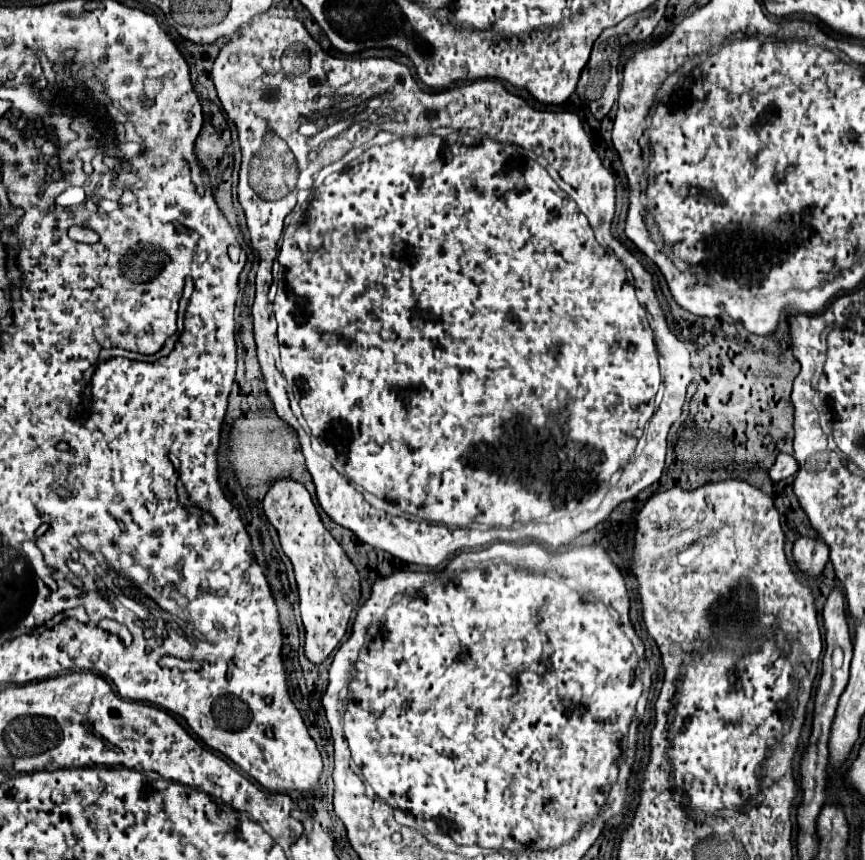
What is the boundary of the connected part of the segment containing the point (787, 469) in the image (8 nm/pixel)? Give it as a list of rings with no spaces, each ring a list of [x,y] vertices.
[[[781,453],[781,455],[775,459],[773,467],[769,469],[769,477],[771,477],[773,483],[777,483],[777,481],[781,481],[781,479],[785,479],[785,477],[795,475],[797,469],[799,469],[799,467],[797,467],[797,461],[793,459],[793,455]]]

